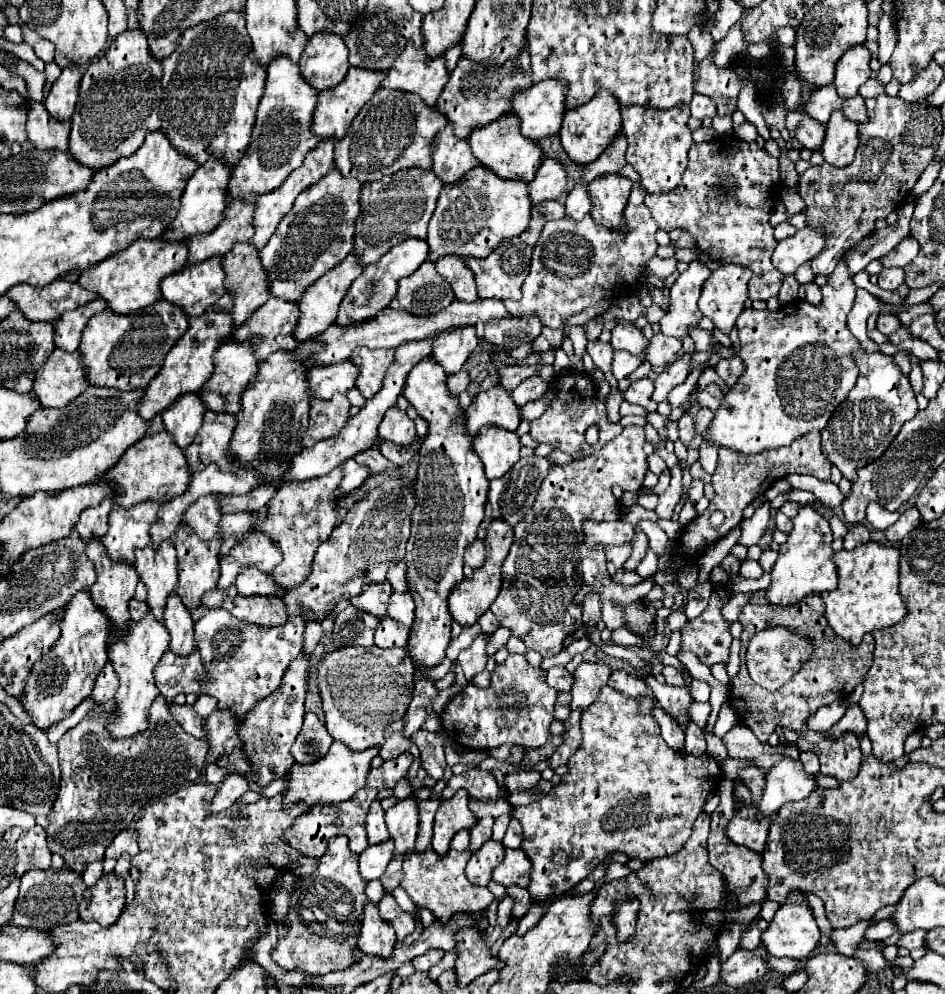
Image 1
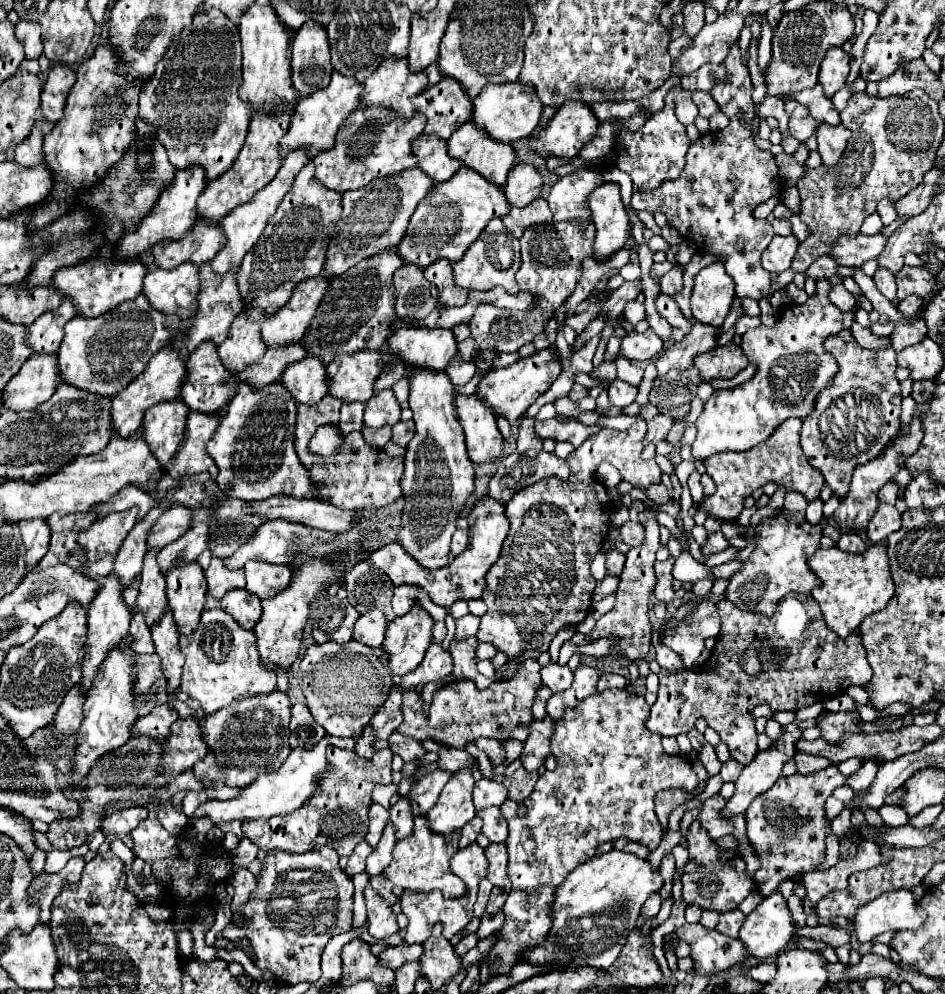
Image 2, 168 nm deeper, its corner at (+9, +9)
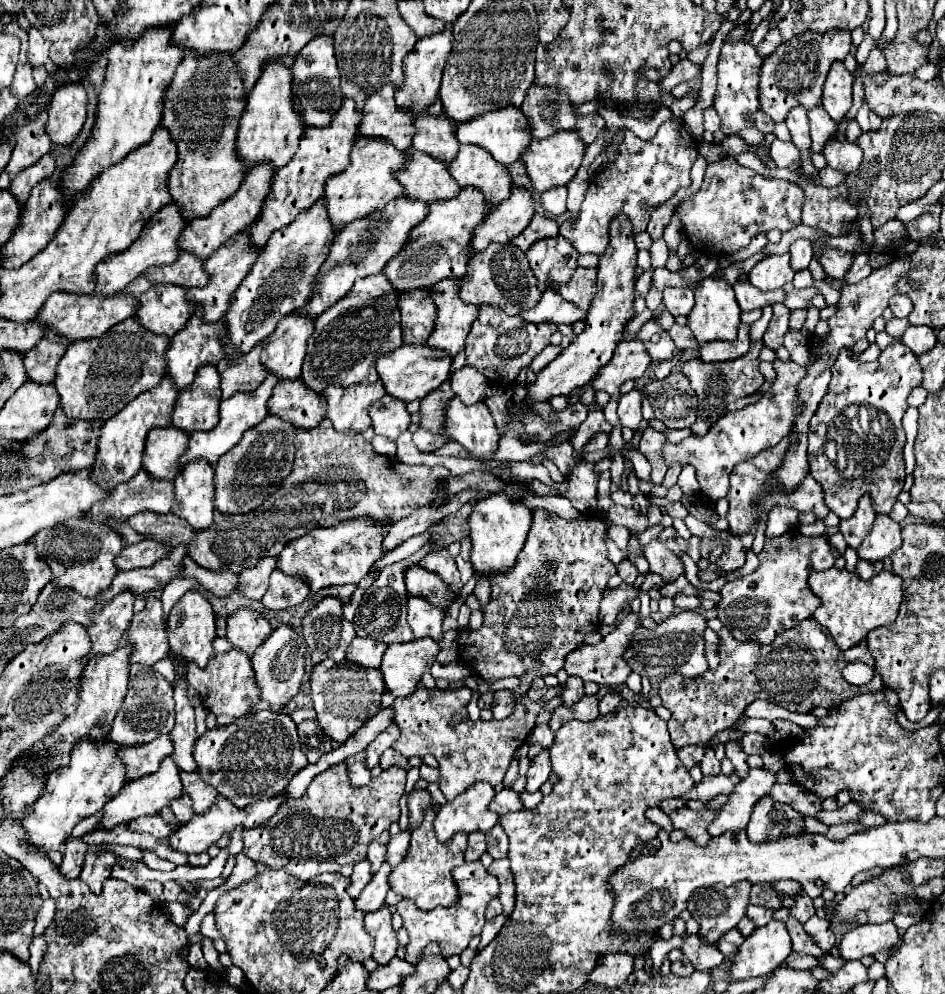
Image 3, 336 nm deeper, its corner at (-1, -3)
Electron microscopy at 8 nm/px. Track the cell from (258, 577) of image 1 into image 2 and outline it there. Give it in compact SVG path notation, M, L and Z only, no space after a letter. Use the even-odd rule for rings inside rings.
M247 562L247 590L259 596L261 600L273 598L275 594L283 592L291 582L291 570L279 564L265 564L265 562Z

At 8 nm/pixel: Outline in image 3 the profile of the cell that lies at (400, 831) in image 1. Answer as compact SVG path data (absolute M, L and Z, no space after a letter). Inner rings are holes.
M385 862L379 872L371 878L371 882L363 888L363 892L359 894L359 898L355 900L355 906L361 912L375 912L379 906L385 904L385 896L389 892L389 874L393 872L393 868Z

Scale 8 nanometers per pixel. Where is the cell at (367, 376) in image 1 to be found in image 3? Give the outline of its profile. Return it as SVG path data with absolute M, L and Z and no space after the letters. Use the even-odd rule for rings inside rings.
M383 382L355 384L351 388L327 388L323 398L327 400L327 418L339 432L363 432L371 426L369 406L385 396Z

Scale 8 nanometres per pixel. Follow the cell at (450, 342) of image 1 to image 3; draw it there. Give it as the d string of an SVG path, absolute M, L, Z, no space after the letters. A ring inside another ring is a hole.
M403 344L391 354L377 360L377 372L385 384L387 394L397 400L411 402L415 398L425 398L431 390L439 388L445 380L451 378L451 362L453 358L447 352L435 352L435 348L419 346L419 344Z

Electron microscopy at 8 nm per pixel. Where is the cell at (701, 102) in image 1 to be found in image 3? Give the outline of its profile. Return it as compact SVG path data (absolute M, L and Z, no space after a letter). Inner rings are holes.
M713 106L705 110L705 130L709 130L709 132L717 132L719 130L719 116L717 116Z

